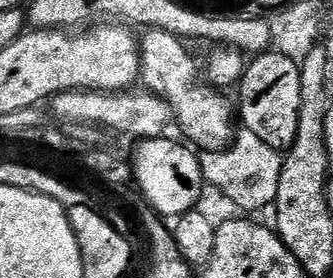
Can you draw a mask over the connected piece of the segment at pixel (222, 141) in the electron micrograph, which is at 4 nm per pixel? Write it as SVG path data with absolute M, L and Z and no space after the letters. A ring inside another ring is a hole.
M153 29L147 30L140 39L142 53L141 86L158 95L170 106L173 122L176 127L178 123L179 129L187 135L185 138L195 148L202 151L222 151L230 147L235 139L235 104L233 102L230 104L222 96L225 94L219 88L200 78L200 63L198 67L197 61L190 56L190 51L186 47L189 46L172 33Z

